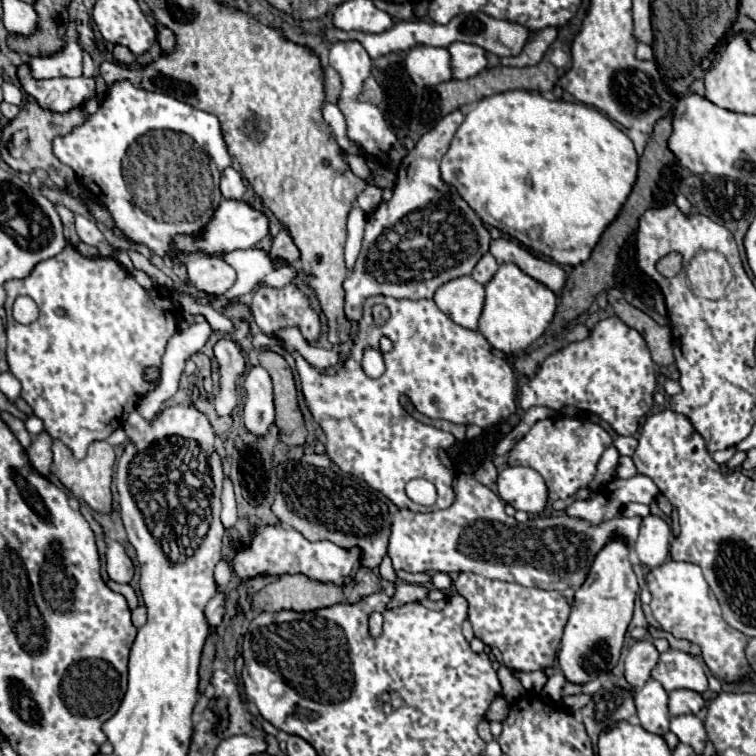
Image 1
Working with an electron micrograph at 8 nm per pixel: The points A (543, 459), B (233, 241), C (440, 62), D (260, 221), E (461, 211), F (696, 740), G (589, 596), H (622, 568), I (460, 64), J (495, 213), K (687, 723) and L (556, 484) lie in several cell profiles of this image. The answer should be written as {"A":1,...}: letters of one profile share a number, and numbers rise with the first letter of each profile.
{"A":1,"B":2,"C":3,"D":2,"E":4,"F":5,"G":6,"H":6,"I":7,"J":8,"K":5,"L":1}

